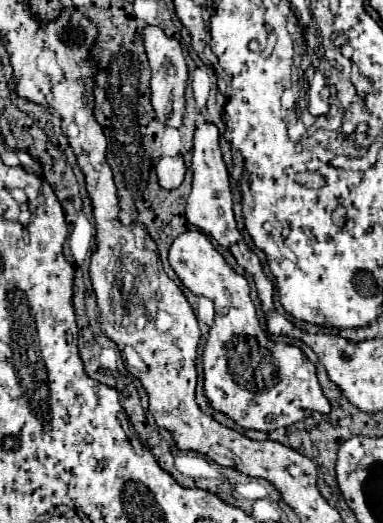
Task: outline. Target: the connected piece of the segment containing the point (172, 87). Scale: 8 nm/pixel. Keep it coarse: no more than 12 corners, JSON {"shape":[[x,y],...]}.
{"shape":[[145,25],[151,103],[181,127],[189,78],[181,45]]}

